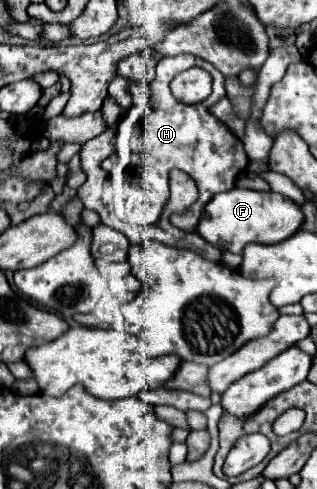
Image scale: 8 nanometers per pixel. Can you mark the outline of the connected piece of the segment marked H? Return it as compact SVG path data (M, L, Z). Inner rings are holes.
M192 54L164 56L164 58L160 58L160 62L156 66L156 78L150 84L150 88L152 88L152 96L150 96L150 104L148 104L148 114L142 122L142 148L138 154L138 186L128 186L128 190L124 190L128 222L138 224L138 226L152 226L156 220L160 220L162 210L170 198L168 172L172 168L180 168L194 178L200 196L198 196L198 202L194 202L186 212L172 214L170 222L176 228L194 230L200 220L200 214L204 210L204 204L214 194L232 190L238 174L242 174L248 166L248 156L244 152L242 142L224 126L224 122L220 122L210 112L210 106L214 106L226 94L224 92L224 76L210 62L204 62L202 58L196 58ZM192 66L198 66L198 68L210 72L214 86L212 86L212 94L204 102L188 106L188 104L178 102L172 96L170 80L176 74L180 74L182 70L188 70Z

